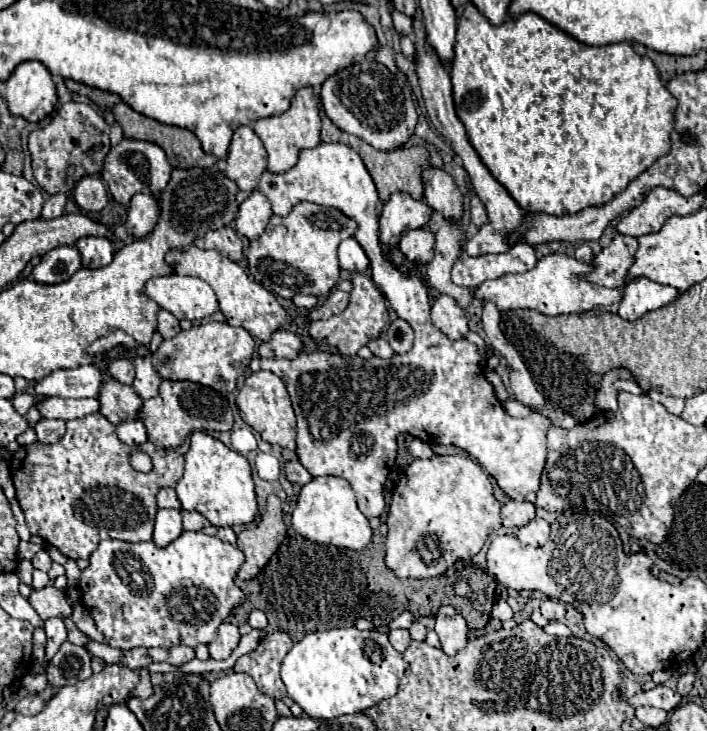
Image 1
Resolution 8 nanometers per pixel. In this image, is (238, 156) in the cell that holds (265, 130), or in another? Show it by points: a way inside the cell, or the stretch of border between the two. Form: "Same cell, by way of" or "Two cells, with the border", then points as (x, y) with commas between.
Two cells, with the border (251, 125), (252, 130), (254, 130), (256, 136), (260, 138), (262, 144), (264, 145), (264, 148), (266, 149), (267, 171)

